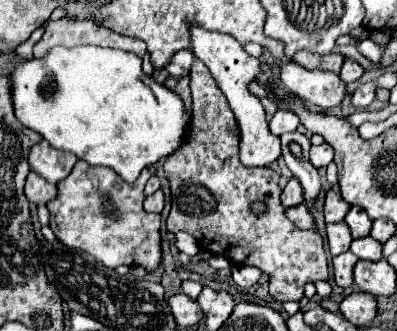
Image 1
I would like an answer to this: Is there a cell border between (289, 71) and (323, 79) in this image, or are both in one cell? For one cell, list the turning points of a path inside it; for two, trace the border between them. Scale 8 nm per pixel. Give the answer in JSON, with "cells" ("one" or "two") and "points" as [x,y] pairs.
{"cells":"one","points":[[306,76]]}

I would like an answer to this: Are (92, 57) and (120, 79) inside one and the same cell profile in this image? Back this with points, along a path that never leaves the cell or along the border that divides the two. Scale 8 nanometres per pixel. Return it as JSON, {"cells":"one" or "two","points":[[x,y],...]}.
{"cells":"one","points":[[106,67]]}

